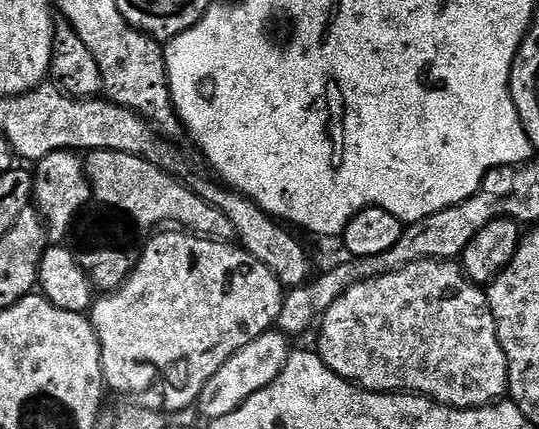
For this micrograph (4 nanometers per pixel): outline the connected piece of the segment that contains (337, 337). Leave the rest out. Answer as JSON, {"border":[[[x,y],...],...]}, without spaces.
{"border":[[[421,259],[398,271],[351,285],[351,289],[327,309],[320,327],[321,336],[315,350],[327,369],[366,391],[423,395],[444,407],[459,409],[485,407],[508,396],[507,353],[503,353],[503,345],[499,345],[488,294],[466,277],[460,262]]]}

